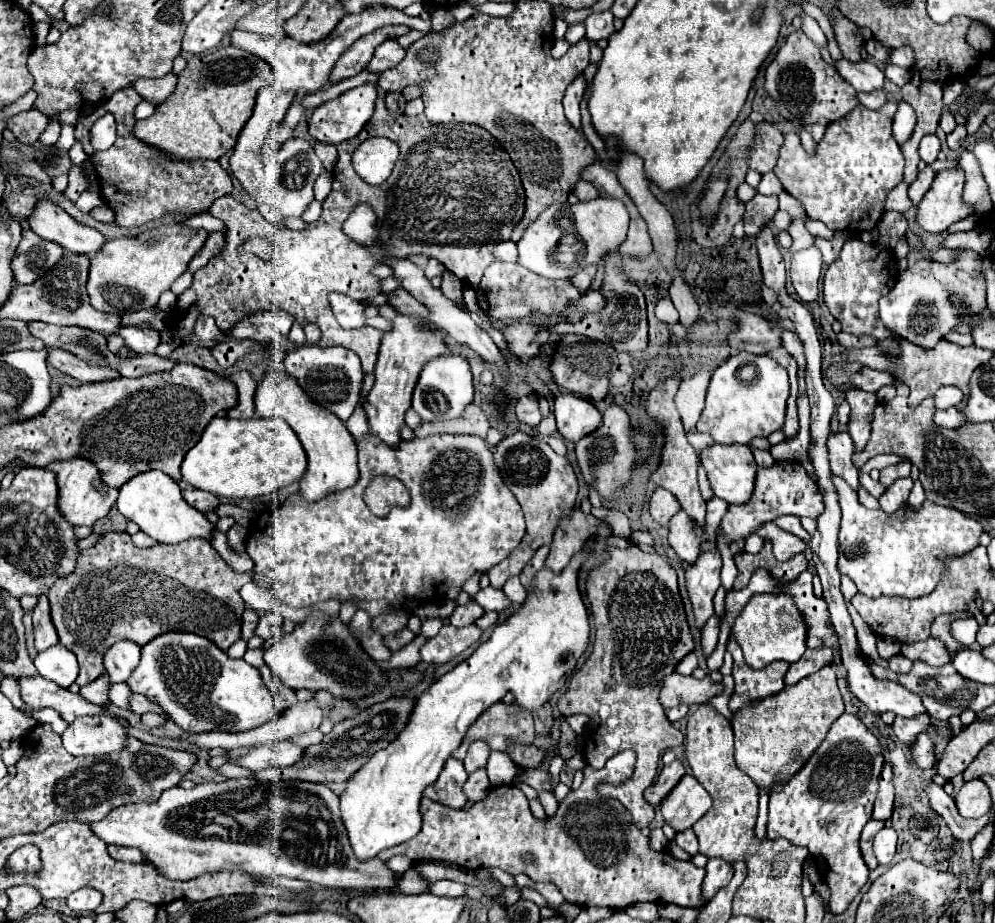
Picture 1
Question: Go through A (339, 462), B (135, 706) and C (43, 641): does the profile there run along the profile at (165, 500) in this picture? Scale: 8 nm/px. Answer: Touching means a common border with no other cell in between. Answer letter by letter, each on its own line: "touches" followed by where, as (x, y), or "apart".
A: apart
B: apart
C: apart

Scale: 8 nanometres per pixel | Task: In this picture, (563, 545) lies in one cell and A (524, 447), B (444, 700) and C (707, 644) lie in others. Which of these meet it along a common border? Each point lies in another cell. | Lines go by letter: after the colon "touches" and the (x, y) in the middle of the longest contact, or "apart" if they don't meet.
A: touches (557, 521)
B: touches (567, 563)
C: apart

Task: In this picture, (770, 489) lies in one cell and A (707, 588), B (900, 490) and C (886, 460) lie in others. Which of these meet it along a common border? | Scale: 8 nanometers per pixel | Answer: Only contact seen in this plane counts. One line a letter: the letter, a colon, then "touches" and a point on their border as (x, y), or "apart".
A: touches (721, 564)
B: apart
C: apart

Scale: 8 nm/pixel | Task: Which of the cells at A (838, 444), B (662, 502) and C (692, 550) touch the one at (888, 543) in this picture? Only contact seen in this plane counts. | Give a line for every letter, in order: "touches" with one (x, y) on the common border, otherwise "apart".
A: touches (844, 480)
B: apart
C: apart

